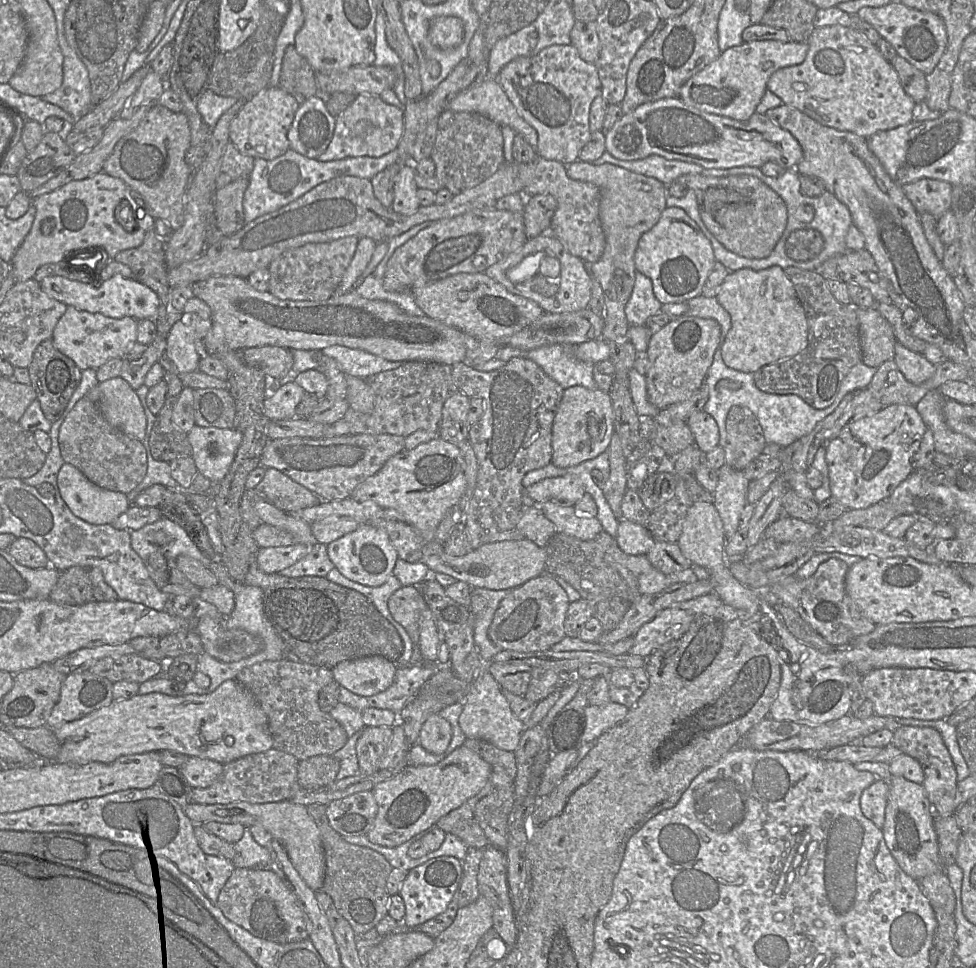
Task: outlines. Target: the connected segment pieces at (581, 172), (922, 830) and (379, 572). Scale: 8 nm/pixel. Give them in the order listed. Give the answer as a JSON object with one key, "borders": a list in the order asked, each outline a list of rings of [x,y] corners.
{"borders":[[[[577,160],[567,164],[567,174],[572,179],[594,184],[601,191],[599,216],[603,231],[605,232],[605,249],[601,258],[590,265],[589,272],[599,281],[603,291],[604,327],[602,339],[618,343],[627,342],[629,341],[627,337],[629,324],[626,319],[624,307],[631,295],[635,282],[635,252],[641,236],[656,225],[662,212],[667,207],[666,185],[656,178],[647,177],[610,163],[597,165],[591,162]]],[[[865,761],[853,764],[857,770],[873,773],[877,778],[887,781],[889,793],[885,809],[885,821],[881,828],[888,849],[899,867],[910,877],[919,881],[923,877],[944,870],[934,826],[934,810],[922,784],[909,781],[901,776],[893,776],[889,764]]],[[[360,524],[354,531],[326,545],[327,554],[334,567],[347,579],[359,584],[376,587],[392,574],[398,554],[387,535],[370,524]]]]}

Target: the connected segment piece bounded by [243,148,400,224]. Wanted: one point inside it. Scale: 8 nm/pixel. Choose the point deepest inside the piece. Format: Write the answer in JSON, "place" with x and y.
{"place":[274,183]}

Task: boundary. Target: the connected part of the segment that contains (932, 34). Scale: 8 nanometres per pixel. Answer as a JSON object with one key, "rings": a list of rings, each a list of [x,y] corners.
{"rings":[[[900,1],[880,7],[864,7],[857,16],[873,26],[880,37],[889,42],[897,55],[901,56],[917,69],[930,74],[939,63],[947,46],[947,32],[943,20],[931,12],[922,12],[909,8]]]}

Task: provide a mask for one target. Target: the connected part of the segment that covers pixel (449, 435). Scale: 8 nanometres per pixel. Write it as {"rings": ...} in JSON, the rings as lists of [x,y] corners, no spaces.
{"rings":[[[458,391],[445,401],[438,431],[440,438],[457,446],[468,439],[470,428],[468,422],[469,399],[464,393]]]}

